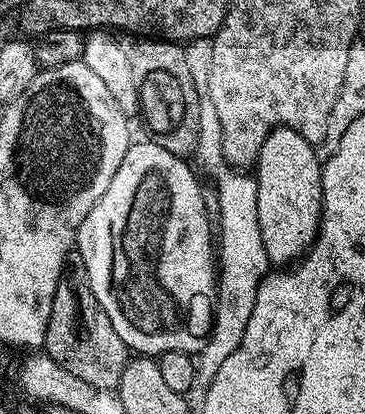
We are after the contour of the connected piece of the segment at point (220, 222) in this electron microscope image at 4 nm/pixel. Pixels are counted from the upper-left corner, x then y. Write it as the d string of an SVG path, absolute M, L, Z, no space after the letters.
M213 37L195 38L184 46L185 69L191 71L191 80L195 82L195 96L199 98L199 139L195 160L201 164L200 172L213 173L212 192L217 195L215 210L215 233L219 244L219 274L217 277L217 304L213 310L213 328L209 330L209 338L200 353L196 354L197 380L202 386L209 386L211 379L223 367L227 355L239 347L243 339L243 331L247 331L247 319L251 319L251 310L255 307L255 295L259 291L259 283L270 272L271 266L267 259L267 251L263 251L263 234L259 232L259 215L257 214L257 179L252 172L229 164L225 160L223 139L219 127L219 114L215 111L215 103L211 103L211 91L207 91L207 75L211 69L211 51Z

